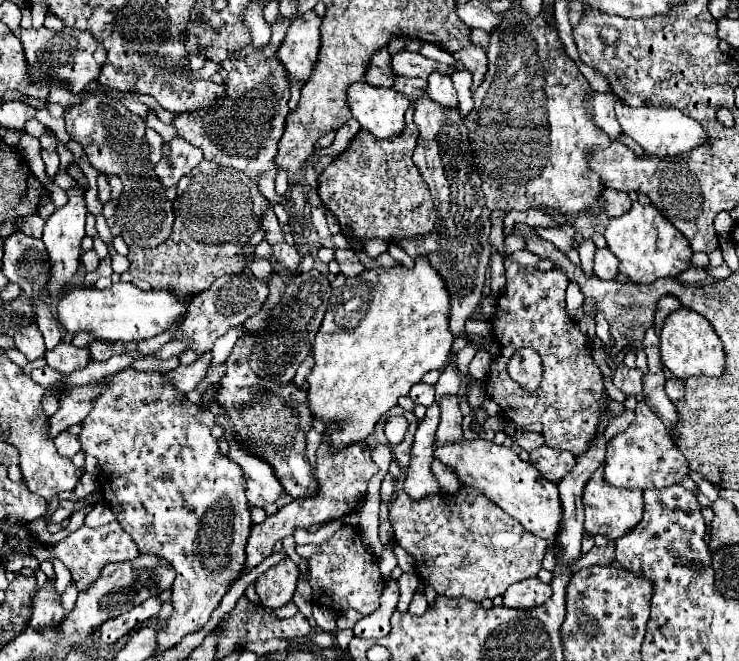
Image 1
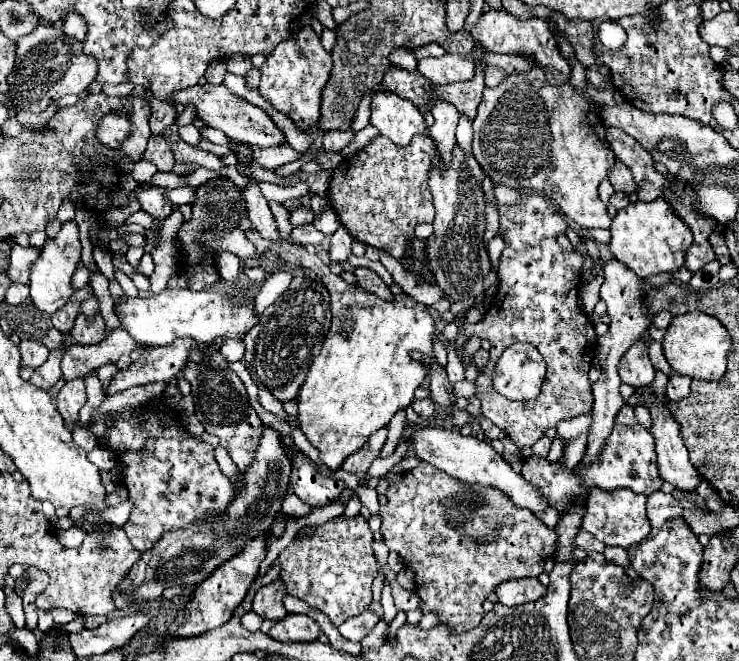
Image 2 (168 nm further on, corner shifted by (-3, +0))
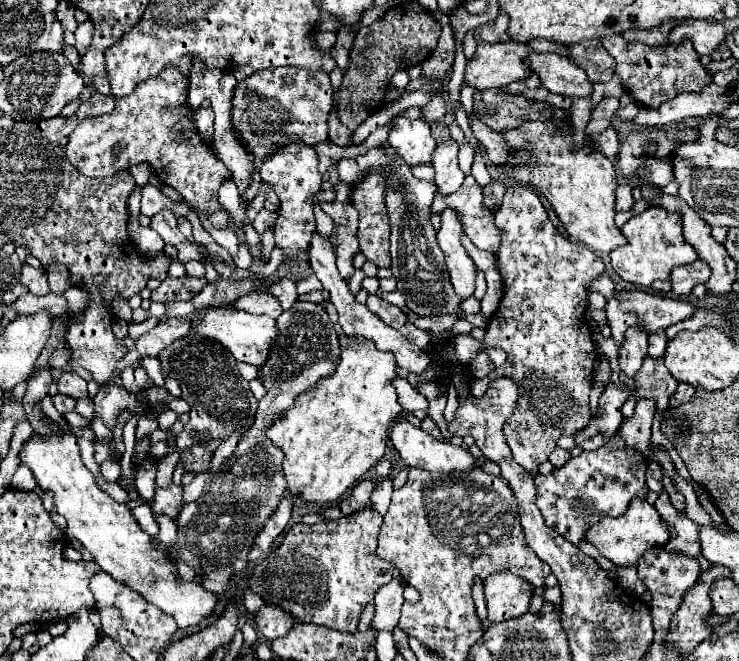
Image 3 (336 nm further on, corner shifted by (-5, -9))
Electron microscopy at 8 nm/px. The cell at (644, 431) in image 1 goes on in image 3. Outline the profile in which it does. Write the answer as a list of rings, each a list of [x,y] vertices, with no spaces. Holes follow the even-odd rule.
[[[614,435],[600,449],[582,451],[564,467],[554,469],[550,475],[538,475],[534,479],[538,489],[536,505],[542,511],[544,523],[574,545],[586,541],[586,527],[592,523],[592,513],[618,517],[626,511],[634,497],[646,497],[646,465],[648,461],[642,453],[626,447],[622,437]]]

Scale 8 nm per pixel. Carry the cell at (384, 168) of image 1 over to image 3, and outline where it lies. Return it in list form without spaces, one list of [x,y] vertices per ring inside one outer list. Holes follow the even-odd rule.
[[[368,173],[360,183],[352,187],[352,205],[360,213],[360,225],[358,225],[358,241],[360,251],[364,257],[374,263],[376,267],[390,267],[390,225],[388,225],[388,211],[384,205],[384,173]]]

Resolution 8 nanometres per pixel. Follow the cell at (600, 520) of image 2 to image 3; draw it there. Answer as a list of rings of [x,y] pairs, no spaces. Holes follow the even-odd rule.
[[[634,499],[630,503],[628,511],[620,517],[602,517],[600,523],[596,523],[588,529],[586,537],[606,559],[610,559],[618,567],[636,567],[640,557],[648,549],[666,547],[666,543],[670,541],[666,523],[662,523],[658,511],[644,499]]]

